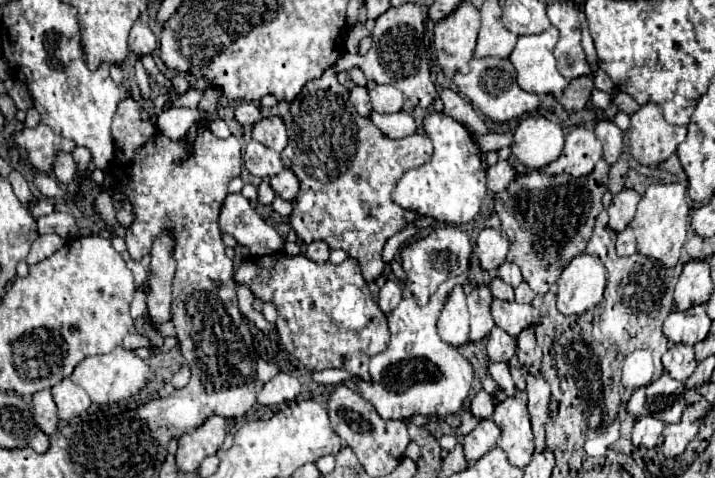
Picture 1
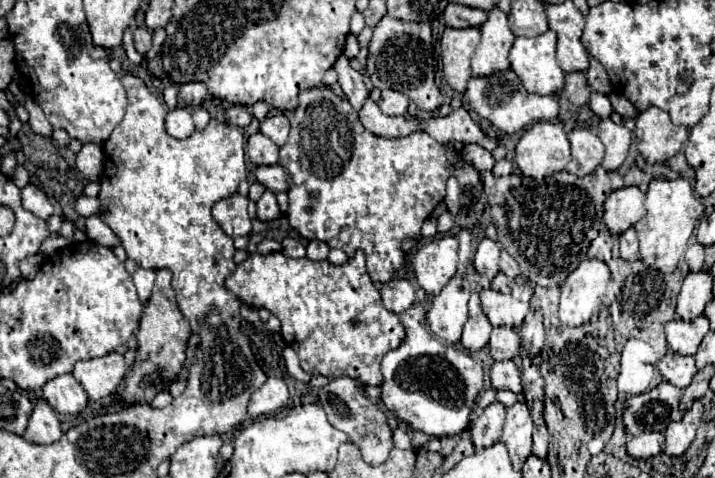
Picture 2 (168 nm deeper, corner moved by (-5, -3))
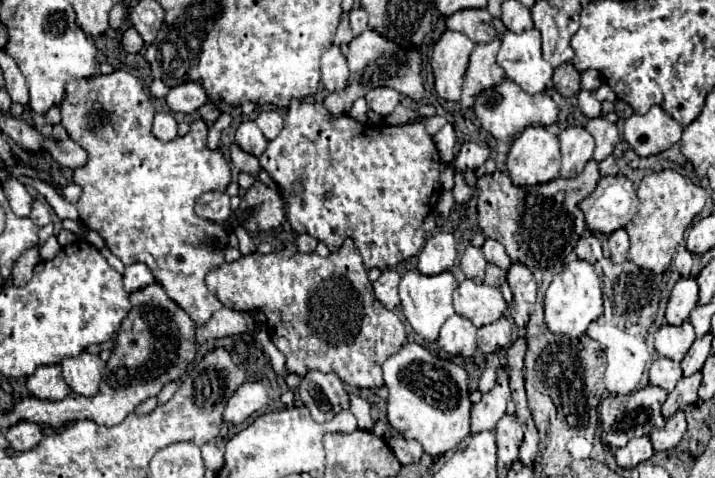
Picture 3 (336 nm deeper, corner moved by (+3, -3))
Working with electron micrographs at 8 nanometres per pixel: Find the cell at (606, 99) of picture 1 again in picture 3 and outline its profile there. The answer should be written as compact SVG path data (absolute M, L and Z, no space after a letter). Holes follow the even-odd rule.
M580 91L578 93L578 105L580 105L580 109L582 109L582 113L586 115L586 117L600 117L600 107L602 107L602 103L598 101L598 99L594 99L592 97L592 93L588 93L588 91Z

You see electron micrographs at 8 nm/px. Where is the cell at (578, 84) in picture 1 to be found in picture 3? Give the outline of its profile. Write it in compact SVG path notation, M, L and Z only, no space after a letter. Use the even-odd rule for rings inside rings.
M562 63L560 67L556 67L552 81L558 93L564 97L576 95L580 91L580 73L574 69L572 63Z

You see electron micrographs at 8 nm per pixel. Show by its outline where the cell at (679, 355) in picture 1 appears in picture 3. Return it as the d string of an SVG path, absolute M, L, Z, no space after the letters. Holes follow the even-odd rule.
M658 357L658 359L652 361L652 365L650 365L650 385L662 387L664 391L670 393L680 379L682 379L680 363L676 363L672 359L664 359L664 357Z

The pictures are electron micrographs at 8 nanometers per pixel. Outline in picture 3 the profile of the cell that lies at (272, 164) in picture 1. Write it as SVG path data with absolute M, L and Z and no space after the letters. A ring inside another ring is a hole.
M246 121L246 123L240 123L240 127L236 129L236 145L240 145L246 153L254 157L260 157L268 147L268 141L254 121Z

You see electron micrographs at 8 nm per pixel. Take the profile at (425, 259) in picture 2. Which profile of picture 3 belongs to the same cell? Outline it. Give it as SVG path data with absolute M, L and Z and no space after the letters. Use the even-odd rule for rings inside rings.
M440 231L428 237L424 249L418 255L418 269L424 275L436 275L454 267L456 261L456 241L452 233Z

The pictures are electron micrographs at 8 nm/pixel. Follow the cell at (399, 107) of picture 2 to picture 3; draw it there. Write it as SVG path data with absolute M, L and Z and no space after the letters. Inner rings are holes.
M376 87L366 93L366 101L368 101L368 109L386 117L400 103L400 93L390 87Z

